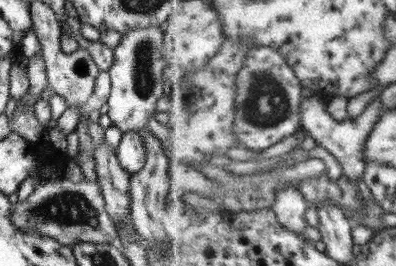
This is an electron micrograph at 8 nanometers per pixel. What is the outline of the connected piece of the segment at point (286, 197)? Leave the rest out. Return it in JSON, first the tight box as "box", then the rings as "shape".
{"box":[272,185,310,237],"shape":[[[287,185],[278,192],[278,197],[272,206],[283,227],[304,237],[307,237],[305,230],[309,226],[307,218],[305,218],[307,208],[310,207],[310,205],[307,205],[307,201],[297,187]]]}

